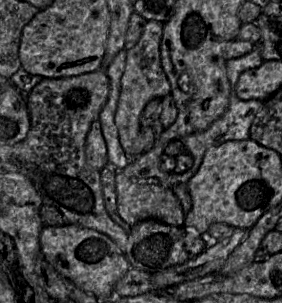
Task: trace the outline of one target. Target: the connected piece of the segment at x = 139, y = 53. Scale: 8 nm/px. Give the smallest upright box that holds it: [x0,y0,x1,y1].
[115,20,171,160]

